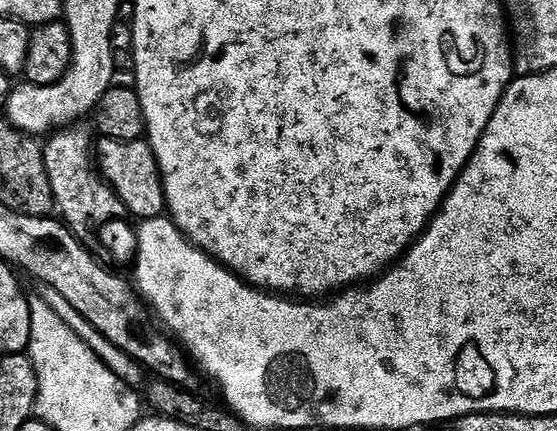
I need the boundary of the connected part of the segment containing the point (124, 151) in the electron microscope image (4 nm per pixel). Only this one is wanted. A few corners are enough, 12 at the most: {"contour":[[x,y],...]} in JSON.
{"contour":[[101,137],[101,176],[134,218],[166,212],[148,140]]}

